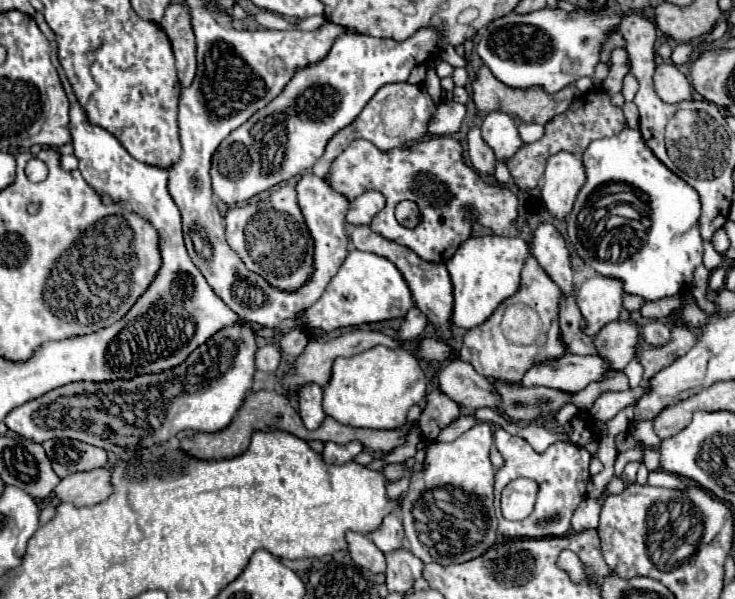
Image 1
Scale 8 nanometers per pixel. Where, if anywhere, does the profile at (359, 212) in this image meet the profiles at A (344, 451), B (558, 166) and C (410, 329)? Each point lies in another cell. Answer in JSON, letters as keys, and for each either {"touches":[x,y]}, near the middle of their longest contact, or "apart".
{"A":"apart","B":"apart","C":"apart"}

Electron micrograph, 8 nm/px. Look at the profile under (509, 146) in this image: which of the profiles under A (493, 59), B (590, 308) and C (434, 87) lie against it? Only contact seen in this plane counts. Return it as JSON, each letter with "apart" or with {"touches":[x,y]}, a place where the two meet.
{"A":"apart","B":"apart","C":"apart"}

